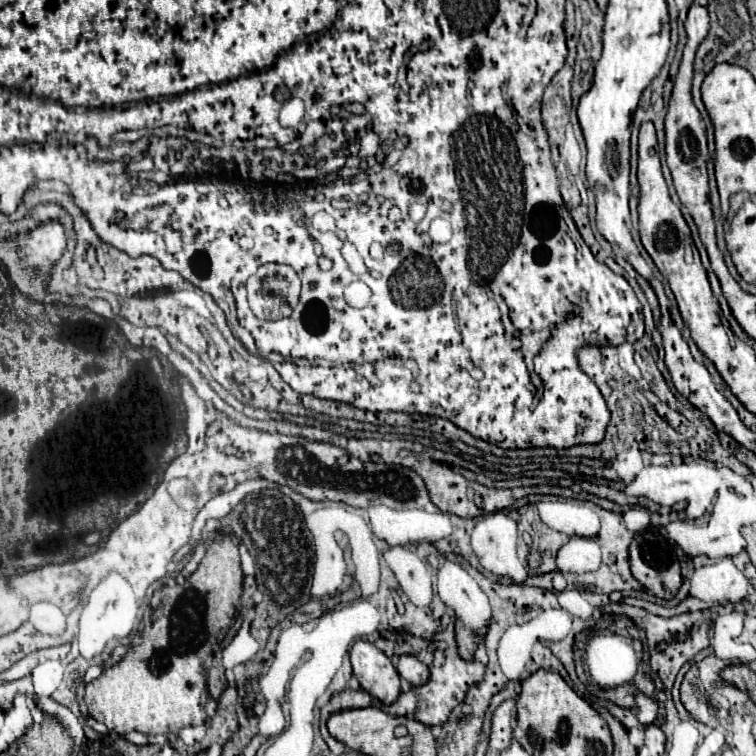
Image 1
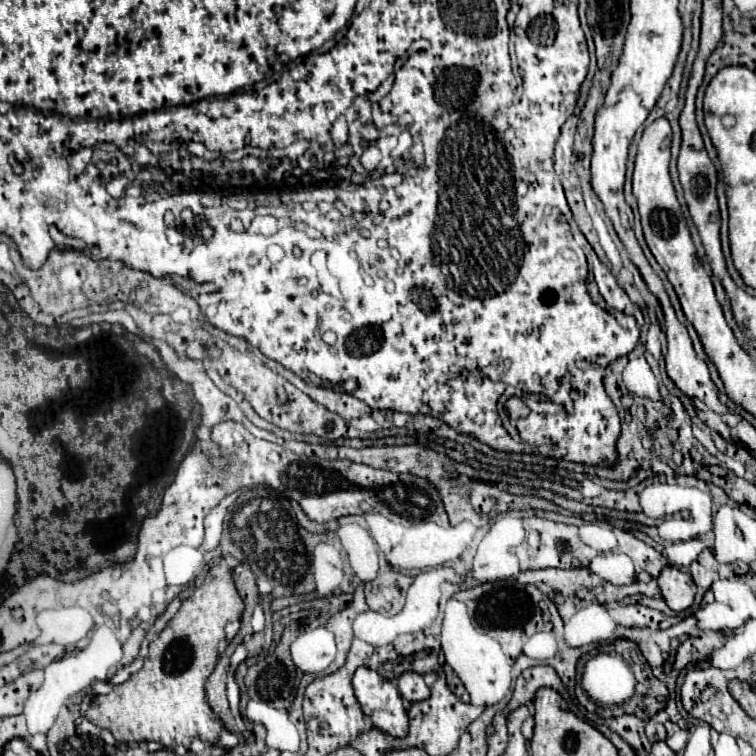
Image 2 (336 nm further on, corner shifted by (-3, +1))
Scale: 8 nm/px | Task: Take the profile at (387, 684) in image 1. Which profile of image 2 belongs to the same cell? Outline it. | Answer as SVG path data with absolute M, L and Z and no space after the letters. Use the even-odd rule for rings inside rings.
M357 668L353 690L363 714L371 718L377 730L393 738L403 738L407 734L407 712L403 710L399 690L389 680L369 668Z

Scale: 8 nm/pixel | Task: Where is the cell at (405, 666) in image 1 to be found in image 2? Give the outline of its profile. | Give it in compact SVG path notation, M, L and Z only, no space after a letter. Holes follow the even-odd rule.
M405 672L399 680L397 680L397 688L401 698L409 700L409 702L421 702L429 698L429 686L425 684L423 676L417 672Z

